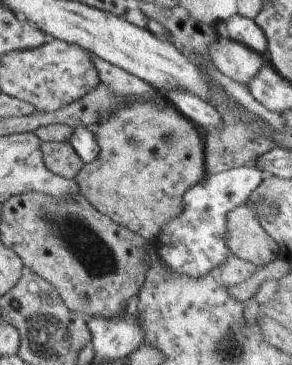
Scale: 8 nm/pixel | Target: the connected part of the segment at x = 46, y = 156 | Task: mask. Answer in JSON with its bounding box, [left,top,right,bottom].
[39,142,83,180]

